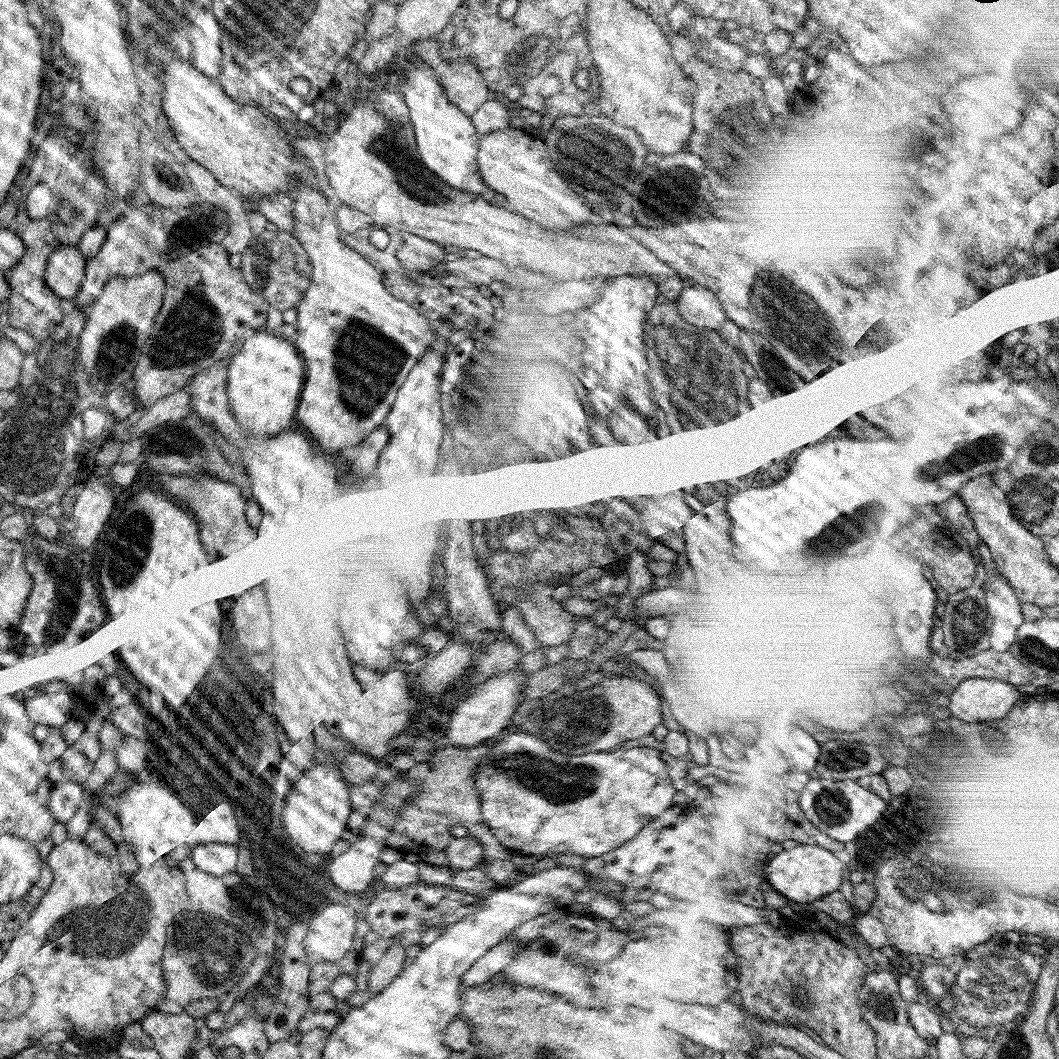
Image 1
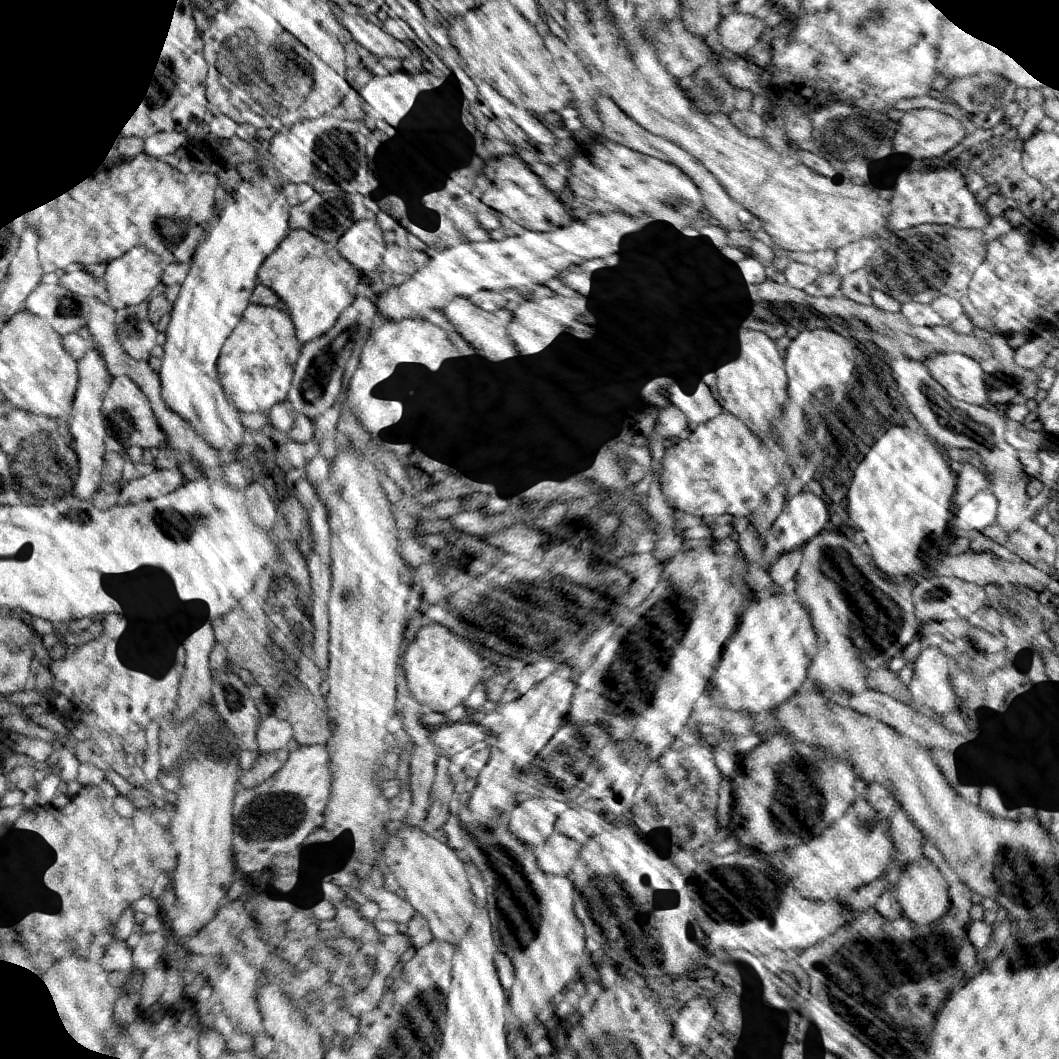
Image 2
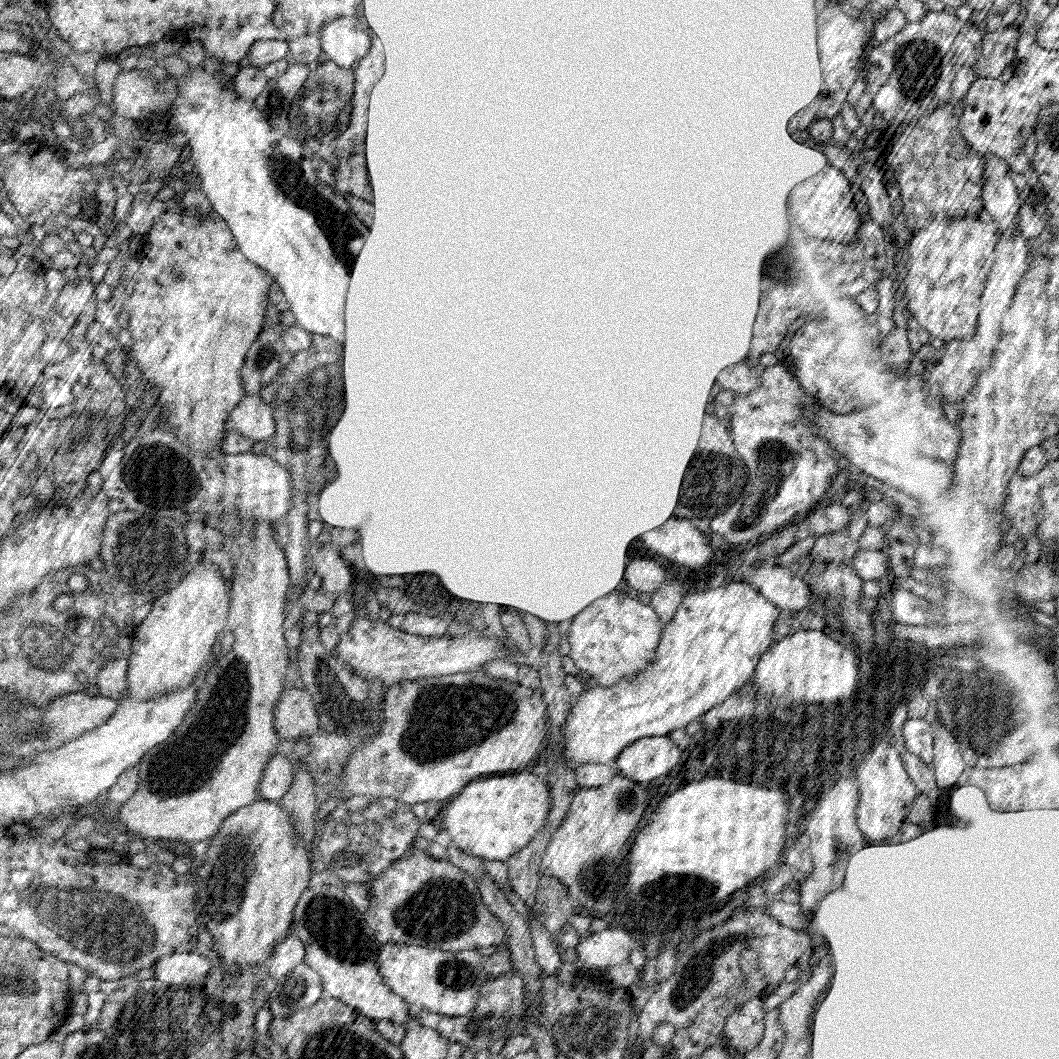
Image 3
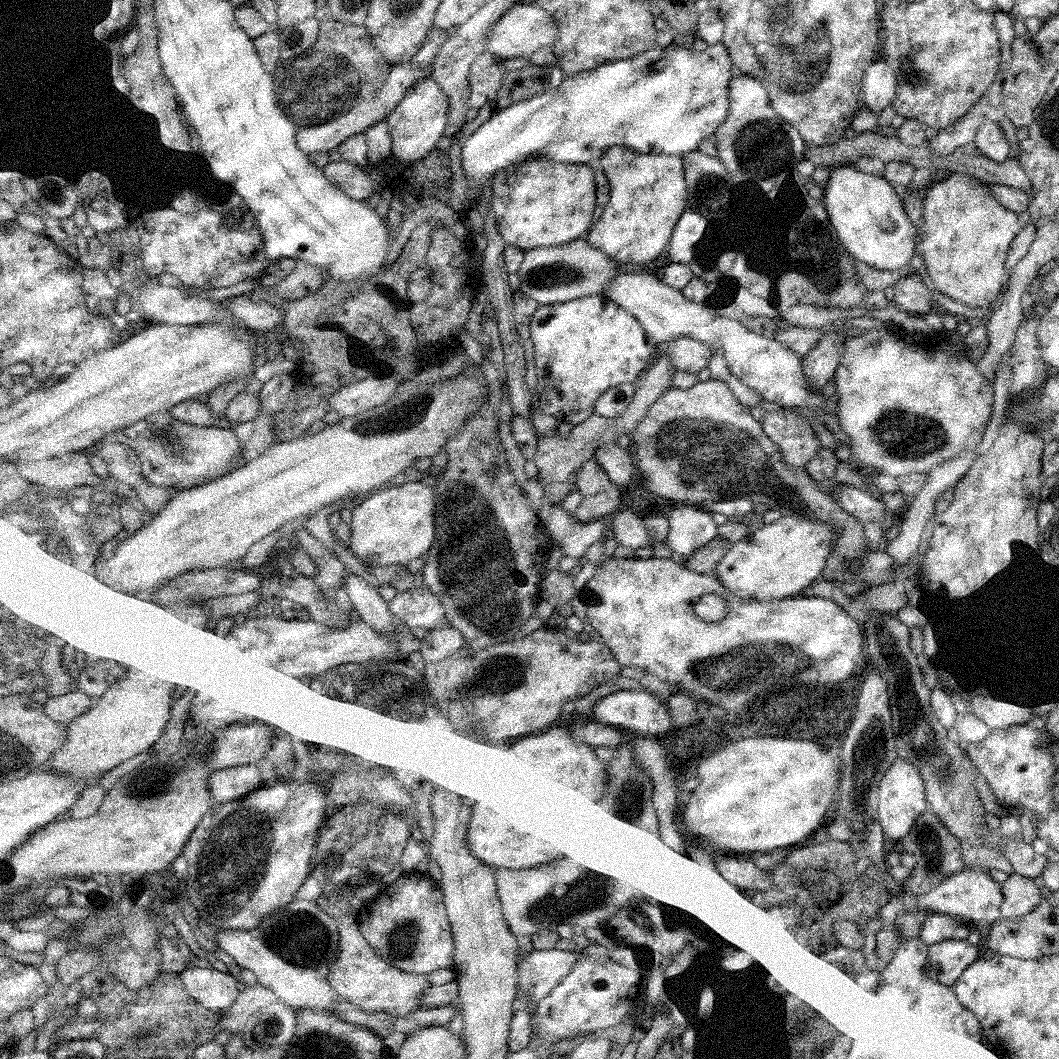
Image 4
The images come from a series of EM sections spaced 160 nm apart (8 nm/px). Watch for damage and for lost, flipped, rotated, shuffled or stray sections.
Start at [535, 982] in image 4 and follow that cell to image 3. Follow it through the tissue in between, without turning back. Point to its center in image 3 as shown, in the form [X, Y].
[610, 947]

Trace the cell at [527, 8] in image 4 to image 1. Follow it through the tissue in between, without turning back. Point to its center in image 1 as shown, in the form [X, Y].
[977, 700]

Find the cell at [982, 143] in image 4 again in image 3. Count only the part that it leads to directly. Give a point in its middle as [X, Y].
[994, 113]

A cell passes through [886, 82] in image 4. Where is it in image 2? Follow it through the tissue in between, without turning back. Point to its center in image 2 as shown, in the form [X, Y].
[368, 36]

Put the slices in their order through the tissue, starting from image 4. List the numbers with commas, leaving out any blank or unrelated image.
4, 2, 3, 1

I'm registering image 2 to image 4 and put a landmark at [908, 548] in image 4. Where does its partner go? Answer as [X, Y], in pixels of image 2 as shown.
[783, 262]

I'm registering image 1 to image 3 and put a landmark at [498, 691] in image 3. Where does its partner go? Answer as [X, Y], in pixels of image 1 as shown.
[373, 418]

